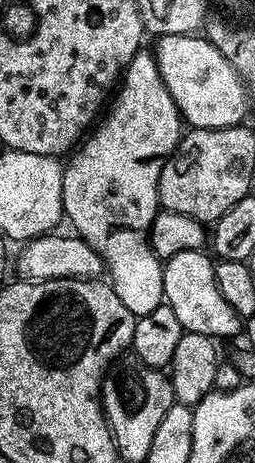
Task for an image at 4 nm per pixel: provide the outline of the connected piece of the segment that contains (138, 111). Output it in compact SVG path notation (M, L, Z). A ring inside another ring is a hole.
M147 48L140 49L139 53L133 56L133 60L123 72L121 85L114 98L115 107L111 111L110 109L106 111L107 119L105 114L102 121L90 131L86 141L70 155L71 163L69 161L66 163L63 171L63 213L66 221L68 223L71 221L70 229L103 256L103 264L109 275L109 285L117 292L121 304L125 304L129 312L138 316L148 314L150 310L164 305L165 302L163 262L151 251L148 231L161 209L159 205L161 168L179 145L185 123L178 104L173 100L165 84L156 55L152 51L150 54Z

